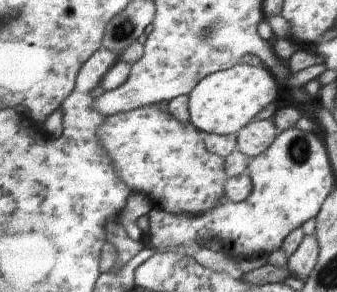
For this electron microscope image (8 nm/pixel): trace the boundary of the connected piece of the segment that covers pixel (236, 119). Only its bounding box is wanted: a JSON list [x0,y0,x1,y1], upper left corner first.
[188,63,277,135]

